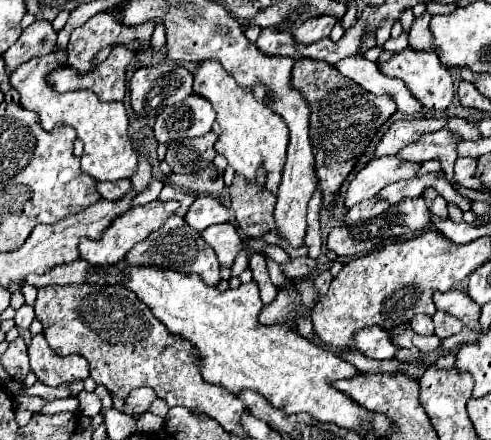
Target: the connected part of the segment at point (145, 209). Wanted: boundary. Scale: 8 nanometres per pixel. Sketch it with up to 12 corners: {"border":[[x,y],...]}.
{"border":[[154,200],[124,212],[102,240],[82,238],[80,258],[110,266],[176,212]]}

